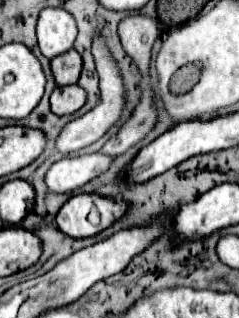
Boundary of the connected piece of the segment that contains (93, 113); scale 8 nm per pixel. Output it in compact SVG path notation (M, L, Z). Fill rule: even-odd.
M100 36L94 38L94 46L92 46L92 54L94 54L94 60L96 60L96 68L98 68L98 76L100 76L100 92L102 92L102 98L100 98L100 104L94 106L90 112L86 112L84 116L80 116L78 120L72 120L68 122L60 136L56 138L56 150L62 152L62 154L70 154L70 152L78 152L90 144L94 144L96 140L100 140L106 130L120 118L120 112L122 112L122 106L124 106L124 86L122 86L122 78L118 74L118 68L116 68L116 62L110 58L110 52L106 50L106 44Z

